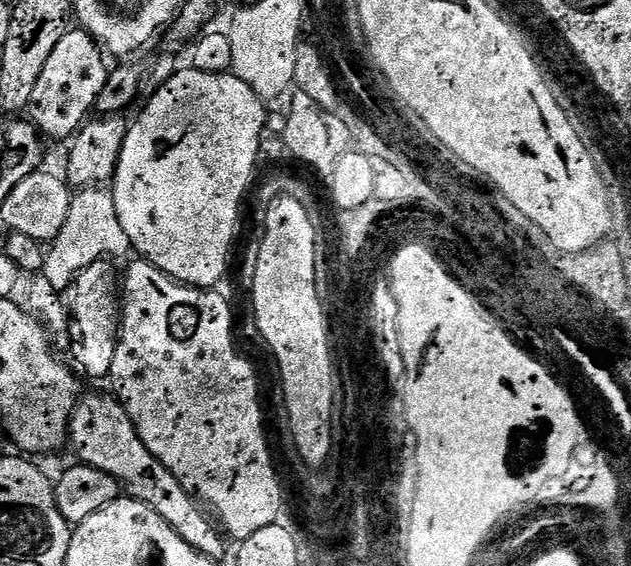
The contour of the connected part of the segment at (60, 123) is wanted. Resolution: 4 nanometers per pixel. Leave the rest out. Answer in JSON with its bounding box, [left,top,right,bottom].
[27,27,111,138]

